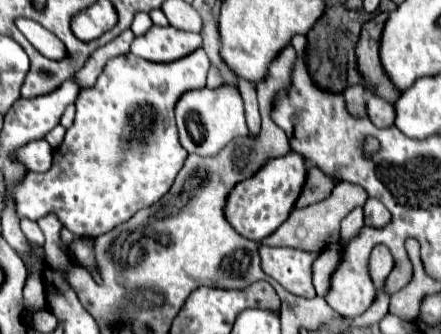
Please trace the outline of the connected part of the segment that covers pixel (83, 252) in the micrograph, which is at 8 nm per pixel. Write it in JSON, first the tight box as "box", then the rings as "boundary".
{"box":[69,239,99,281],"boundary":[[[75,239],[75,241],[69,245],[69,251],[71,251],[73,261],[77,261],[77,265],[89,267],[89,269],[93,271],[93,275],[97,277],[97,281],[99,281],[97,269],[95,269],[95,259],[93,259],[93,239],[89,239],[89,241]]]}

